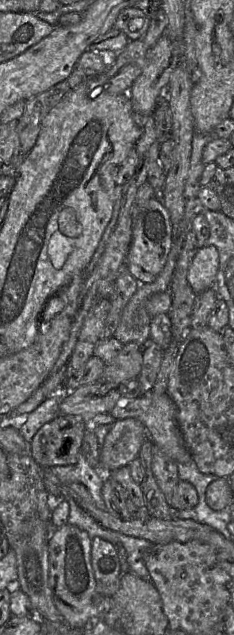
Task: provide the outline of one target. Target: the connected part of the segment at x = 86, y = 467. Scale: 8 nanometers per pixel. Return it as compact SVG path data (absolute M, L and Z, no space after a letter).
M82 452L78 454L75 464L54 466L51 468L51 471L58 477L62 485L74 482L83 484L90 492L97 508L107 511L101 491L106 476L98 474L87 462Z

